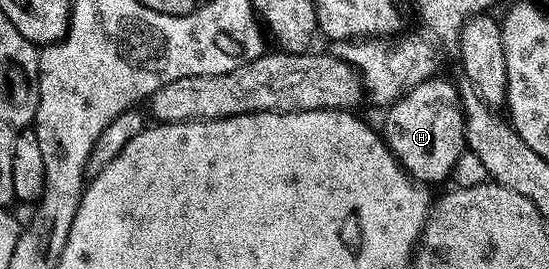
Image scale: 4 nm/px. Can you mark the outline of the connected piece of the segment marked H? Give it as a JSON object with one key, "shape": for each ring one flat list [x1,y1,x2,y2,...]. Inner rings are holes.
{"shape":[[442,75,432,76,424,83,412,87,412,91,408,91,399,101,395,101,385,113,386,122,380,125,380,132,392,155,402,165,402,170,414,178,415,182,427,187,435,187,434,185,440,184,442,180,445,182,452,167,456,167,456,159,460,159,460,155,467,149,459,86,445,81]]}

